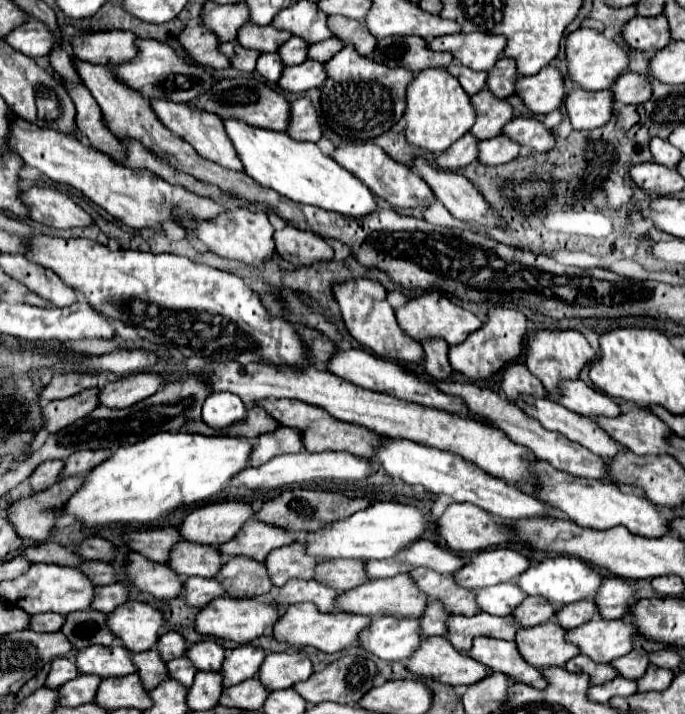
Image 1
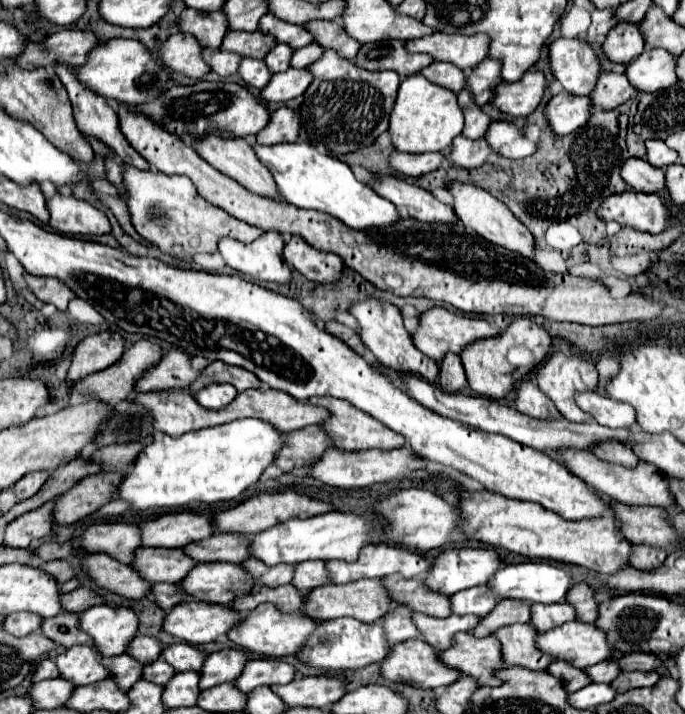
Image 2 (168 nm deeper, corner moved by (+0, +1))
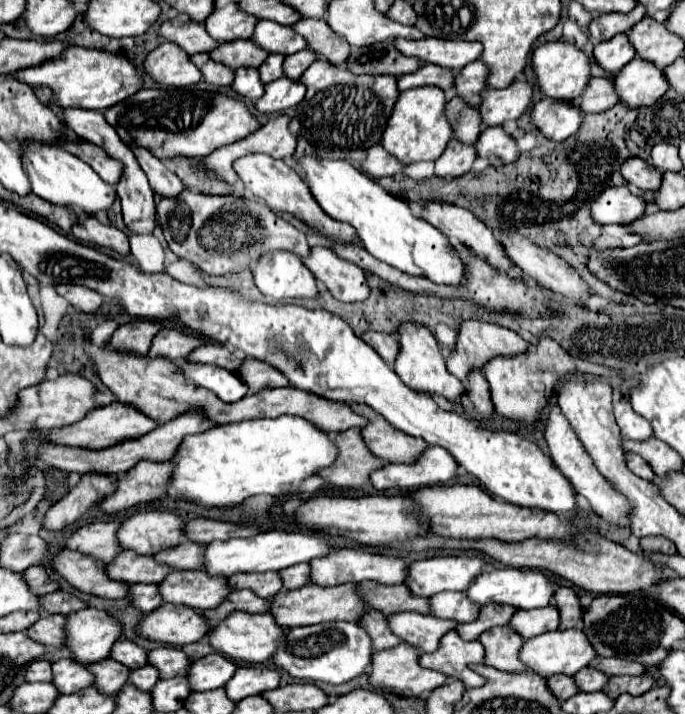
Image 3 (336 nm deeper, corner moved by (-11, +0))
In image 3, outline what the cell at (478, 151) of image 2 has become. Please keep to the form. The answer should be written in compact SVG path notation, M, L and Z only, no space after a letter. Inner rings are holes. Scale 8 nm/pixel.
M455 138L451 146L447 146L447 152L443 152L439 160L435 160L435 174L441 178L463 176L471 170L475 158L477 158L475 146L463 144L461 140Z

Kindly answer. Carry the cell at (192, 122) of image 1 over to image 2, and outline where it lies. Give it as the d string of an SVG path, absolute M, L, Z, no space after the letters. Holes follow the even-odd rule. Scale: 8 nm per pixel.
M208 135L204 139L196 139L196 153L202 159L206 159L214 169L218 169L220 173L224 173L230 179L238 181L248 191L252 191L256 195L264 195L264 197L268 197L272 201L284 203L284 197L280 197L280 193L276 193L276 183L272 181L272 173L268 173L268 169L260 163L256 153L252 151L252 147L244 139L232 139L232 137L222 139L218 135Z

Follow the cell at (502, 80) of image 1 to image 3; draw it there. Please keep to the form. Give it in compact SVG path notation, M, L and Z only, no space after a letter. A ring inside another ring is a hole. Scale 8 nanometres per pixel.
M475 60L471 64L467 64L461 72L455 74L455 90L457 94L463 94L463 98L467 98L467 102L471 102L471 106L479 108L481 106L481 92L487 88L487 76L489 76L489 68L485 62Z

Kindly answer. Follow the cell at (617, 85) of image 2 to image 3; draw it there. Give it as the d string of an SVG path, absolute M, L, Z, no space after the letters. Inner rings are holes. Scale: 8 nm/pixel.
M591 78L587 90L583 92L583 98L579 102L579 108L583 112L607 112L615 104L619 104L619 94L615 90L613 78Z

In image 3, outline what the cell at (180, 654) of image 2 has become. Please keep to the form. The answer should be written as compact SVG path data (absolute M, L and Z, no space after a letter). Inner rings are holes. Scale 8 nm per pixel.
M161 646L149 652L149 664L153 664L155 668L159 668L159 672L163 674L163 678L173 678L179 674L187 674L191 668L191 658L173 646Z

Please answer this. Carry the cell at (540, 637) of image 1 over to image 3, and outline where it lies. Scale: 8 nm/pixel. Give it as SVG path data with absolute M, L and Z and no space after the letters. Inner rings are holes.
M511 626L491 628L487 630L487 634L479 636L479 642L483 642L487 650L489 666L495 666L497 670L507 670L507 672L525 672L527 670L527 666L519 658L523 638L515 634Z

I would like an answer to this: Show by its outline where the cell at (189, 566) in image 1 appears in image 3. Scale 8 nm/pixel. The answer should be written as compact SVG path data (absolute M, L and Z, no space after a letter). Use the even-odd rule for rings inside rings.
M123 550L115 562L105 566L107 574L127 584L159 584L171 572L171 566L157 562L153 556L137 554L135 550Z

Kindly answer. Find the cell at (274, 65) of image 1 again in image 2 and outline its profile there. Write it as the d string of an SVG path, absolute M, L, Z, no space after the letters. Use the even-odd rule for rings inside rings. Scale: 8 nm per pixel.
M242 59L238 75L242 77L242 81L248 87L254 87L254 89L266 87L268 81L270 81L270 77L272 77L270 71L268 71L268 67L260 59Z

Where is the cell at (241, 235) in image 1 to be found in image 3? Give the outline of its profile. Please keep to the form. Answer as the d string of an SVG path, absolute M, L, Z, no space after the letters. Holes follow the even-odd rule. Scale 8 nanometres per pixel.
M287 250L263 254L251 272L257 288L269 300L313 298L319 292L309 268Z

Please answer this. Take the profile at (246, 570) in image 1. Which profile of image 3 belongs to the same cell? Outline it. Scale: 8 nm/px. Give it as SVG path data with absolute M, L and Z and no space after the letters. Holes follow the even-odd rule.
M173 570L159 584L159 590L165 602L191 606L199 612L221 606L233 592L227 576L213 576L203 570Z

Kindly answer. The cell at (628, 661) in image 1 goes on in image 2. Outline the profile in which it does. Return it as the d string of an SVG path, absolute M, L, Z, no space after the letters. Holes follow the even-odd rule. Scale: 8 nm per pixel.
M604 661L604 663L596 663L588 669L584 669L584 673L588 673L588 677L592 677L592 683L610 683L620 673L620 669L614 661Z

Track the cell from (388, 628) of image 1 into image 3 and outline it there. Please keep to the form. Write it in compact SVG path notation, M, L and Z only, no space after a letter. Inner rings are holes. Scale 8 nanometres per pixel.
M323 622L315 626L289 628L285 644L275 652L273 662L277 668L289 672L297 680L343 684L363 674L371 666L371 636L355 622Z

